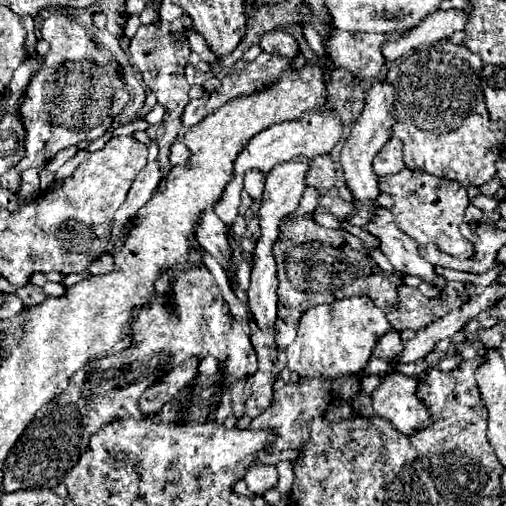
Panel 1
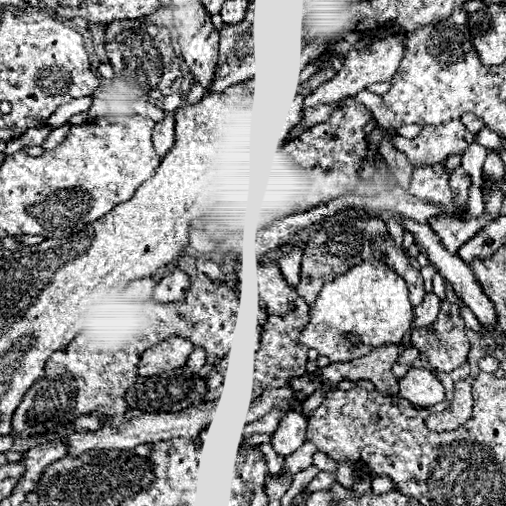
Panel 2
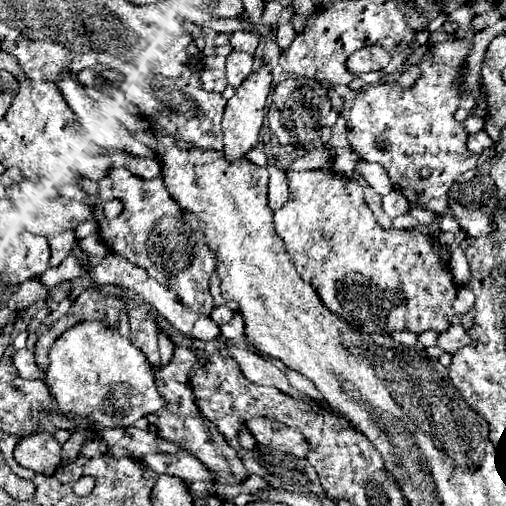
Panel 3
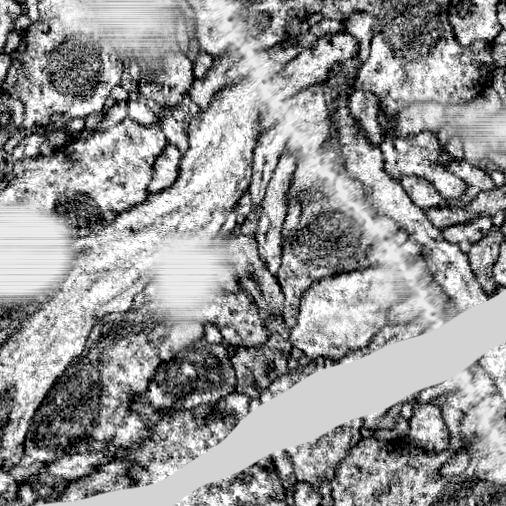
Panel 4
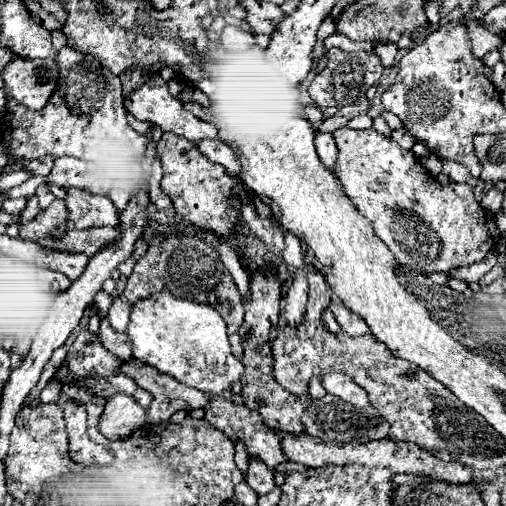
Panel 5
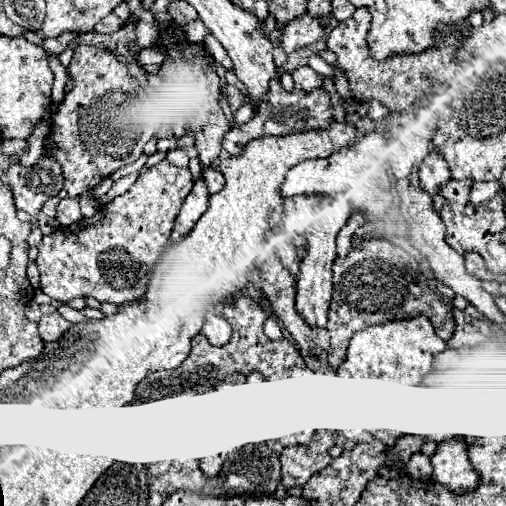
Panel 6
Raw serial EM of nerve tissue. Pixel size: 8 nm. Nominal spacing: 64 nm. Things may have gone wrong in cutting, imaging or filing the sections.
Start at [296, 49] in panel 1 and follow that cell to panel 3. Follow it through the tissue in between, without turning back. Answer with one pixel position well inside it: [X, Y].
[212, 80]

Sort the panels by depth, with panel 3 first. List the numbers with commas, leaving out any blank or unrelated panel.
3, 2, 5, 4, 6, 1

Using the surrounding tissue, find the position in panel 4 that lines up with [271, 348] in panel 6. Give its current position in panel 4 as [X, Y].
[226, 299]

